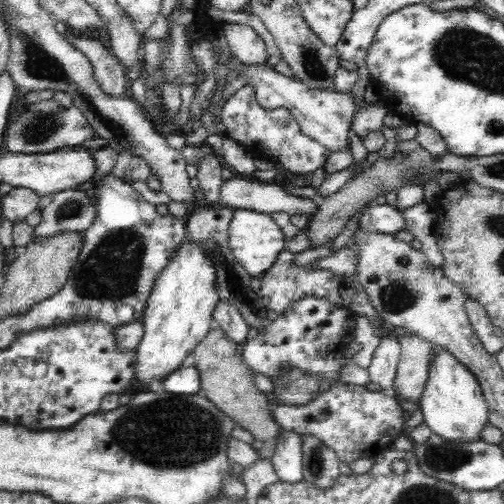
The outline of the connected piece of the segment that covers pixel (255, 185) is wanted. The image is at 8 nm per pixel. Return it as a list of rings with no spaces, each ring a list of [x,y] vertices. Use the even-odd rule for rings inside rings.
[[[233,176],[232,180],[220,184],[218,206],[230,206],[233,209],[255,210],[262,214],[272,212],[288,212],[288,214],[316,214],[319,202],[302,198],[285,191],[283,187],[264,182],[248,180]]]

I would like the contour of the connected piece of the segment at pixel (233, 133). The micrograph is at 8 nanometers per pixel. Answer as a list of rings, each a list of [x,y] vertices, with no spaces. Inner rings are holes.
[[[247,82],[234,94],[228,95],[221,110],[221,122],[226,126],[224,136],[229,136],[254,155],[275,160],[290,174],[310,174],[328,161],[330,150],[302,133],[294,115],[280,107],[266,110],[257,103],[254,85]]]

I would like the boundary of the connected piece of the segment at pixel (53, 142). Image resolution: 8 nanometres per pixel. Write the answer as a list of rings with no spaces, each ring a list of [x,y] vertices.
[[[50,98],[50,100],[36,102],[34,106],[26,108],[18,119],[7,124],[4,132],[4,148],[14,154],[49,153],[55,151],[56,148],[76,147],[76,144],[84,142],[86,138],[90,140],[98,138],[97,132],[90,126],[80,107],[64,110],[64,108],[58,108],[58,105],[54,99]]]

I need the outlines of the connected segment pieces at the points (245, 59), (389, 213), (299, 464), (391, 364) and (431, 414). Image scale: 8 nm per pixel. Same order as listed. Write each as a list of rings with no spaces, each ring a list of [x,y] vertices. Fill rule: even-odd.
[[[226,24],[223,28],[231,54],[239,62],[250,65],[266,63],[268,53],[264,40],[246,24]]]
[[[369,203],[358,220],[359,229],[378,234],[396,234],[403,230],[401,210],[388,203]]]
[[[282,431],[282,436],[278,438],[277,449],[271,458],[274,471],[276,471],[276,475],[278,475],[278,480],[295,483],[303,479],[303,450],[301,446],[302,440],[299,434]]]
[[[382,337],[380,344],[374,350],[370,366],[370,381],[379,384],[382,392],[395,396],[393,382],[397,374],[397,364],[400,360],[401,344],[397,337]]]
[[[434,345],[434,354],[431,356],[426,389],[418,403],[424,415],[424,424],[431,434],[448,442],[470,443],[481,440],[482,432],[489,424],[489,411],[477,376],[470,368],[458,363],[458,359],[444,346]]]

